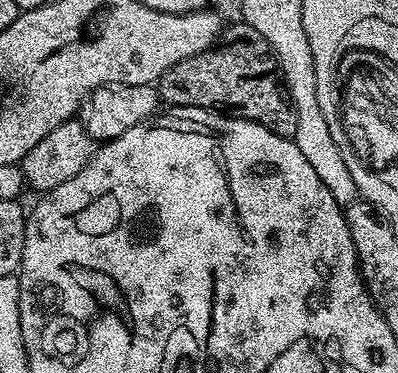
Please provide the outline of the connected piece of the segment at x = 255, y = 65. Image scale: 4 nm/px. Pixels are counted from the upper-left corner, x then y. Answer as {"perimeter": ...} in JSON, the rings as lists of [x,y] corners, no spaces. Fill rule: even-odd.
{"perimeter":[[[237,23],[227,26],[226,33],[232,37],[244,37],[241,41],[217,43],[212,48],[170,67],[160,77],[158,92],[161,102],[168,107],[193,105],[199,109],[211,109],[225,115],[241,117],[243,121],[253,121],[266,127],[274,135],[295,138],[298,131],[296,108],[288,97],[276,67],[276,57],[272,49],[254,31],[254,27]],[[225,44],[225,45],[224,45]],[[168,104],[168,105],[167,105]]]}

